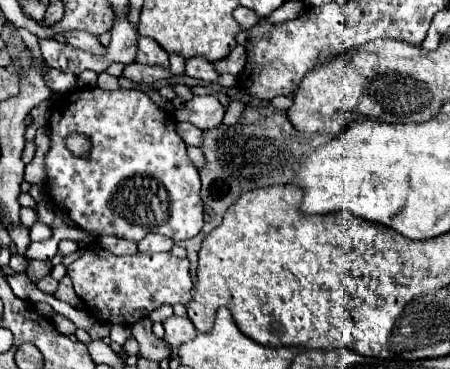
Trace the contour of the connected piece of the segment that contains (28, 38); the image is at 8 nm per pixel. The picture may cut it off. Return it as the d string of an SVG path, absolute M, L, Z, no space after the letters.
M16 28L16 32L22 38L24 43L30 48L30 51L38 60L42 60L42 55L38 43L38 38L24 28Z

